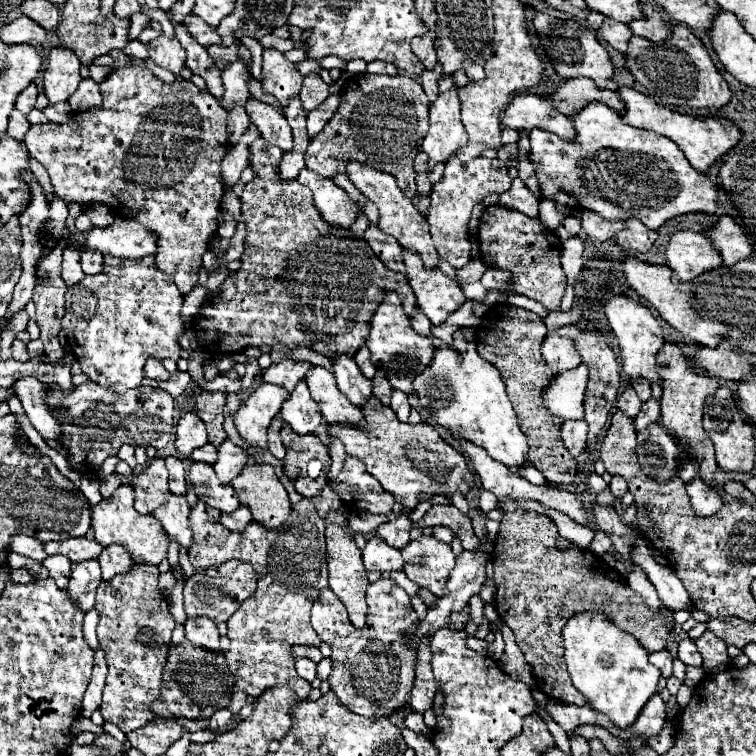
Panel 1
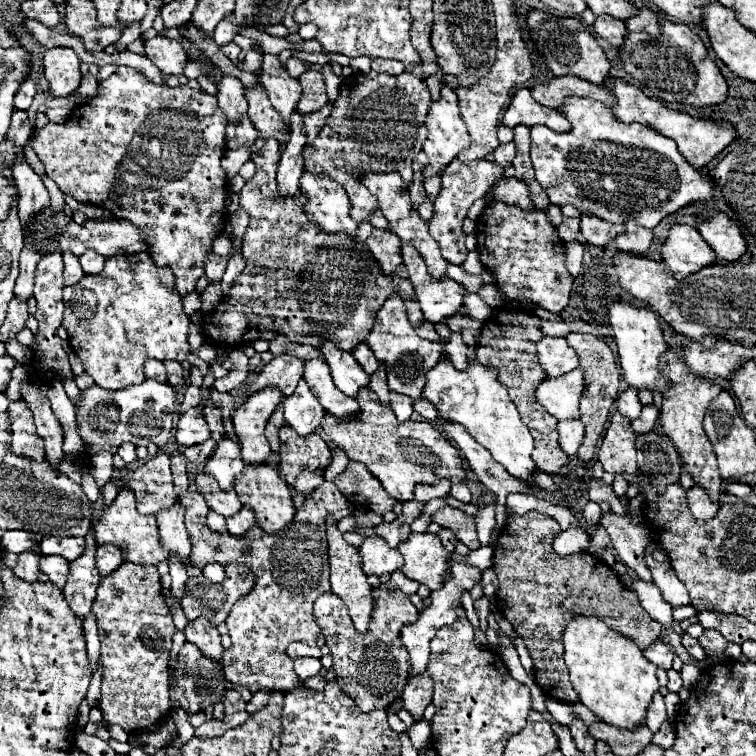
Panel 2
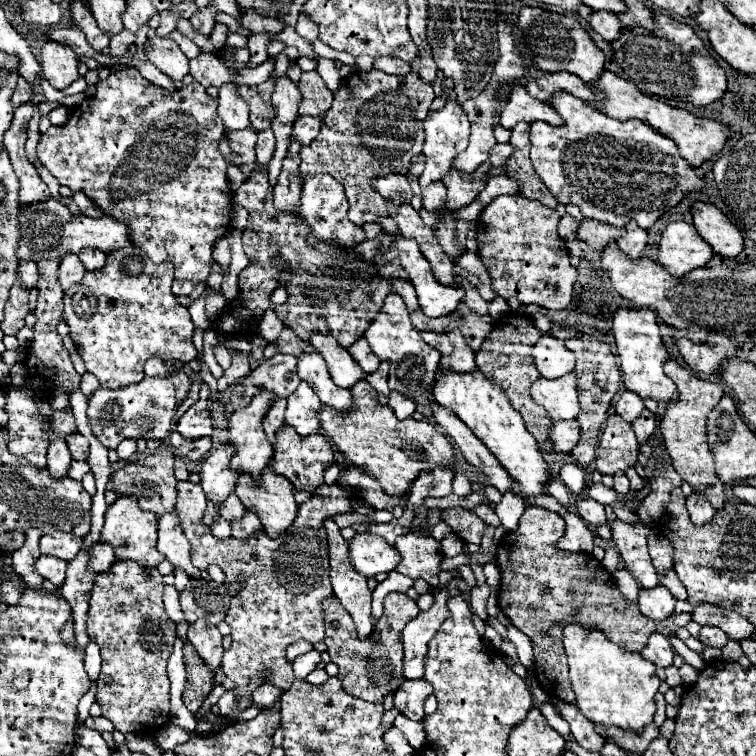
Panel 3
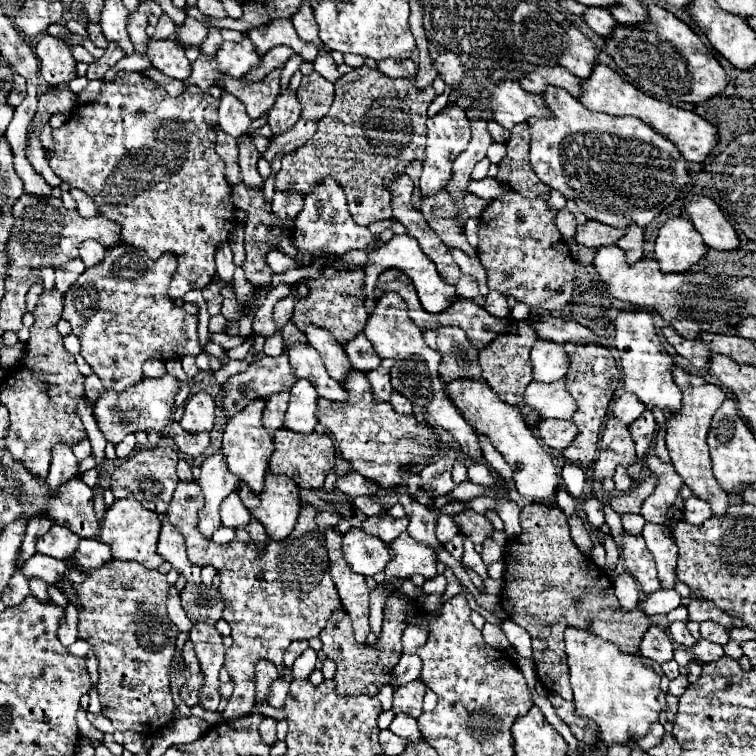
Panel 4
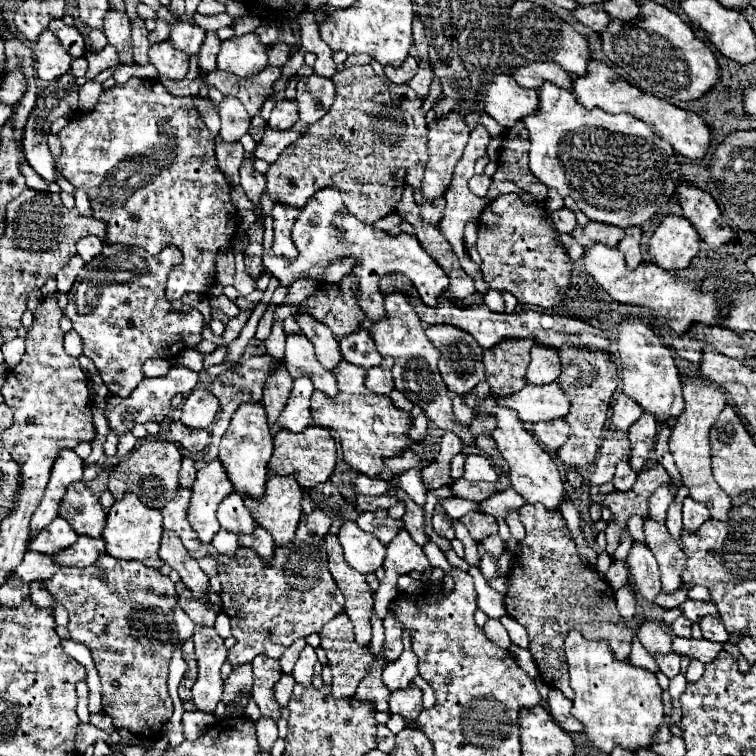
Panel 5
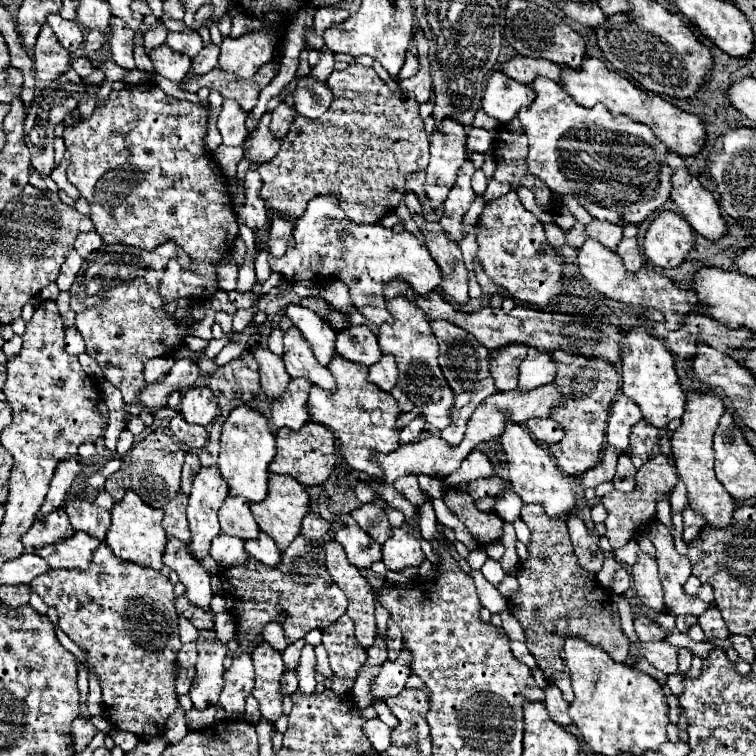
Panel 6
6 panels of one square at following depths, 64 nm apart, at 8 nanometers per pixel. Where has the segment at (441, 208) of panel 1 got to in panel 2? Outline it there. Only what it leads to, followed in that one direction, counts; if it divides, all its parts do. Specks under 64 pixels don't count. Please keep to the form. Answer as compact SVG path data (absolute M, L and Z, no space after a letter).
M452 160L446 170L442 172L442 190L440 196L434 202L434 216L430 220L430 234L440 244L442 256L450 264L462 264L466 260L466 244L464 244L464 232L462 232L462 220L466 218L468 208L482 198L504 174L500 166L496 166L490 160L478 160L472 164L462 164L460 160Z

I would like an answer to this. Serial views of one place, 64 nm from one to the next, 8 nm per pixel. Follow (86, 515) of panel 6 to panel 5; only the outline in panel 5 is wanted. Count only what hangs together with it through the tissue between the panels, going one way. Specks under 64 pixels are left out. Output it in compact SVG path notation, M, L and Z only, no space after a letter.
M74 482L68 486L60 506L60 516L68 520L78 534L92 538L102 538L102 530L106 528L106 510L84 482Z

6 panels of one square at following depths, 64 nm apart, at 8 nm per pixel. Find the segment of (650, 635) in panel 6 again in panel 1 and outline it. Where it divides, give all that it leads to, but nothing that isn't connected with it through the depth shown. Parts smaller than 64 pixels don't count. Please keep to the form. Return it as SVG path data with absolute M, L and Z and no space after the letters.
M658 650L658 652L650 652L648 654L648 658L650 658L650 662L654 664L654 666L658 666L660 668L660 672L662 672L662 676L672 676L672 654L668 652L668 650Z

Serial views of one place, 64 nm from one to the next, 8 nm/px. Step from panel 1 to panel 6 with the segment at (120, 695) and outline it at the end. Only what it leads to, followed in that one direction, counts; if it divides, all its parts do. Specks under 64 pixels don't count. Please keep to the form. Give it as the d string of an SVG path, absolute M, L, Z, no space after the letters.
M100 542L100 546L96 548L96 552L92 554L92 564L86 568L86 570L48 570L40 576L36 576L32 582L30 582L30 588L52 608L56 608L58 612L58 626L68 634L68 638L72 642L76 642L84 652L86 652L86 660L90 664L90 670L98 676L98 682L102 686L102 698L104 698L104 712L108 716L108 720L118 728L118 730L126 730L126 732L132 732L136 734L138 738L154 738L154 736L162 736L164 734L164 724L166 720L180 708L180 702L178 702L178 694L174 690L174 666L176 666L176 654L180 650L180 636L178 636L178 614L174 610L174 594L172 594L172 584L166 576L162 576L158 570L152 570L152 568L144 568L144 566L138 566L134 562L124 562L120 560L118 556L112 556L112 550L108 548L108 544Z

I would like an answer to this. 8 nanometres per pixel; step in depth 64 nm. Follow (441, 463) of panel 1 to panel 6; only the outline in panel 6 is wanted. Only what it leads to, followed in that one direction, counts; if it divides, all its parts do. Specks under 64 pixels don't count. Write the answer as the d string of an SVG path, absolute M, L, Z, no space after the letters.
M334 354L328 370L334 374L338 388L334 392L324 392L318 386L312 386L308 396L308 414L310 420L324 424L340 444L340 452L344 460L360 472L366 472L372 478L382 476L382 470L376 462L378 452L392 452L398 448L398 428L396 418L400 408L390 392L374 388L368 384L366 374L368 368L364 364L352 364L352 360L344 360L340 354Z

